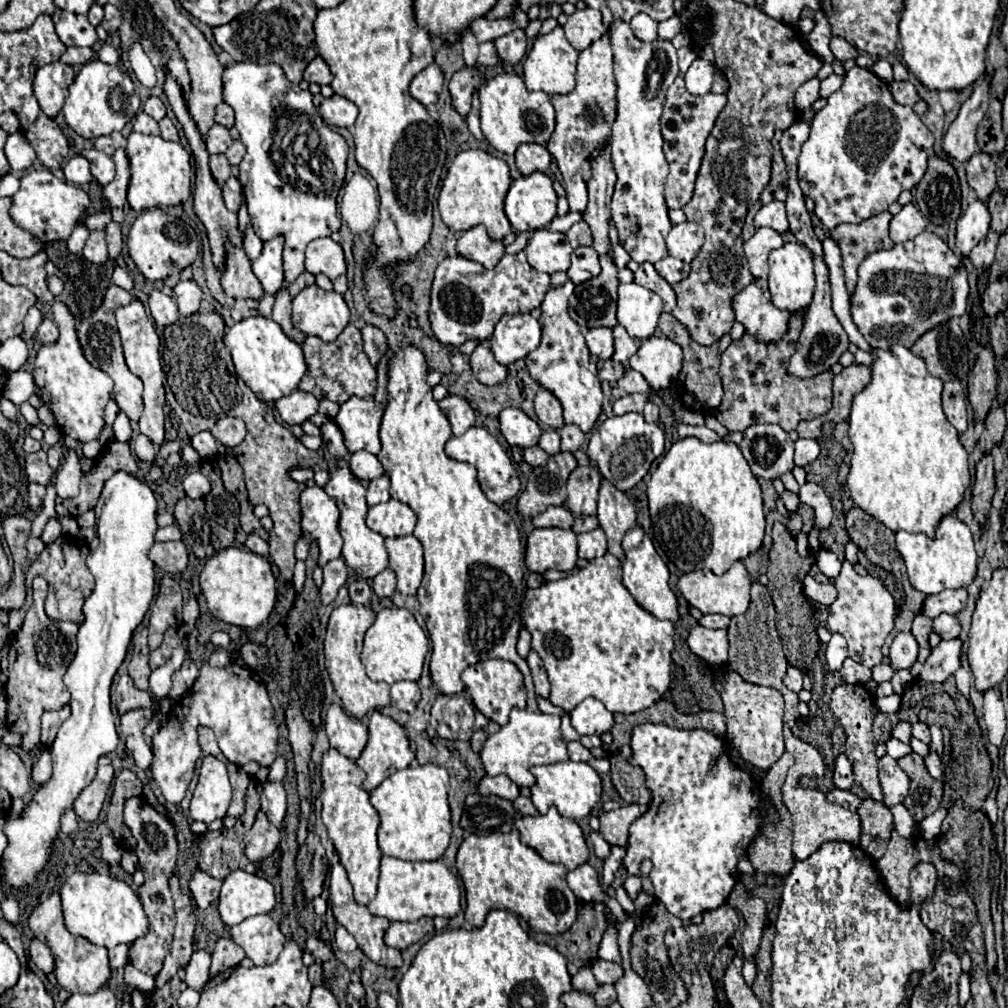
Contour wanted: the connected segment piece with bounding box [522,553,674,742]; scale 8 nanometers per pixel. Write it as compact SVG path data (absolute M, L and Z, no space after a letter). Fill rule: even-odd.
M606 553L604 557L600 559L592 559L588 561L586 567L578 569L578 571L572 571L568 575L564 575L562 579L558 581L546 581L542 583L538 589L528 589L526 591L526 597L522 601L522 621L526 623L526 629L530 631L532 635L532 649L542 657L544 661L544 667L548 671L548 681L550 681L550 701L552 705L556 707L562 707L565 713L561 716L561 731L566 742L579 740L580 735L570 724L569 713L578 705L582 703L586 697L594 697L598 701L604 703L604 707L612 713L638 713L650 705L654 705L656 699L662 697L662 693L670 687L670 679L672 679L672 649L674 649L674 623L672 621L662 621L662 619L656 619L652 613L648 613L644 607L640 607L636 603L636 599L632 597L632 593L628 593L628 589L624 587L622 583L622 567L620 567L620 561L616 557L612 557L610 553Z

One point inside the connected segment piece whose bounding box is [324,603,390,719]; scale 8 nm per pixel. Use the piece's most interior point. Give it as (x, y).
(343, 644)

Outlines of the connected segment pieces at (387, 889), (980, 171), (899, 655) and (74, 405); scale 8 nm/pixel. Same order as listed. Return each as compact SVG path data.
M384 855L380 859L380 879L378 879L378 895L368 903L368 909L372 915L386 917L390 921L418 921L420 917L454 917L460 911L460 887L452 871L442 863L442 859L436 861L402 861L396 857Z
M976 153L966 163L966 177L968 185L976 191L976 197L980 201L988 201L988 197L998 189L994 175L994 161L984 153Z
M898 633L890 645L890 659L892 659L892 667L910 669L918 659L916 637L912 637L912 633Z
M64 303L52 305L52 315L56 325L60 327L60 339L52 345L42 345L38 349L36 361L34 361L34 383L36 389L40 389L40 397L44 405L50 407L50 411L56 417L56 423L60 431L72 439L78 441L92 441L98 439L100 431L104 429L104 407L112 395L112 379L100 371L94 369L82 355L76 329L74 329L74 317L68 313L68 307Z

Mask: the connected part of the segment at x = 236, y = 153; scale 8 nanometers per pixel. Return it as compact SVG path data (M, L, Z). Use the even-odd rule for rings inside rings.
M234 139L234 143L232 143L232 145L228 147L228 151L226 151L226 157L228 157L228 161L230 161L232 165L238 165L238 163L242 161L244 153L246 153L244 143L242 143L240 139Z

